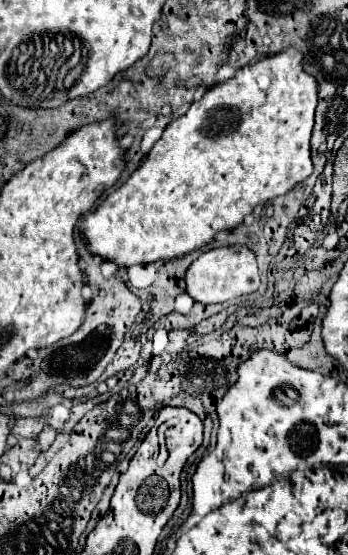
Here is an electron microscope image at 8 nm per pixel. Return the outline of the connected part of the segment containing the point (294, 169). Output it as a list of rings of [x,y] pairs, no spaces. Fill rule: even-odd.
[[[283,49],[281,53],[269,55],[265,59],[259,59],[257,63],[251,63],[243,69],[239,69],[235,73],[235,77],[227,79],[225,83],[217,83],[213,85],[199,101],[193,101],[193,105],[189,107],[189,111],[185,115],[181,115],[179,119],[171,121],[161,139],[153,145],[153,149],[147,153],[145,161],[141,163],[141,167],[117,189],[111,191],[95,211],[91,211],[83,225],[85,225],[85,239],[87,239],[87,247],[95,253],[101,255],[107,261],[115,261],[119,267],[131,267],[131,265],[139,265],[139,263],[153,263],[159,259],[173,259],[185,253],[191,253],[203,245],[207,245],[209,241],[213,241],[213,237],[219,231],[231,231],[235,229],[245,215],[249,215],[257,205],[271,201],[279,195],[285,195],[289,189],[293,189],[299,181],[307,179],[313,171],[311,165],[311,129],[315,125],[315,107],[317,107],[317,89],[319,83],[315,81],[315,77],[311,77],[305,69],[303,69],[303,55],[297,49]]]

